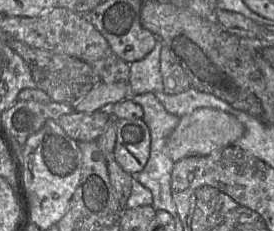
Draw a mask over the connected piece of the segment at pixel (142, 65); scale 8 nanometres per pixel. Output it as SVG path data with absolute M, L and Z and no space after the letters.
M157 38L154 49L144 59L130 63L129 84L131 95L163 92L163 79L160 72L160 55L165 46Z

